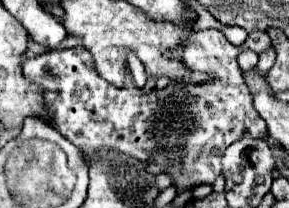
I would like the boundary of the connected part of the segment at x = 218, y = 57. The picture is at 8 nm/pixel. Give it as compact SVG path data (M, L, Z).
M198 30L186 40L182 48L184 64L198 72L216 74L208 84L170 84L164 90L152 90L150 94L142 94L134 84L126 88L114 88L104 78L98 76L92 66L92 54L84 48L70 48L62 52L48 52L24 62L24 76L32 82L44 84L44 100L48 112L52 114L54 128L68 138L74 146L78 146L88 156L96 154L102 146L116 148L128 156L134 156L142 162L156 162L170 176L174 176L176 186L180 188L196 188L202 184L214 184L214 180L222 174L222 156L224 150L242 138L266 138L268 128L260 114L252 106L252 94L246 86L244 74L238 66L238 54L244 50L252 50L258 56L272 48L272 40L266 32L252 32L244 40L242 46L232 46L220 30Z

